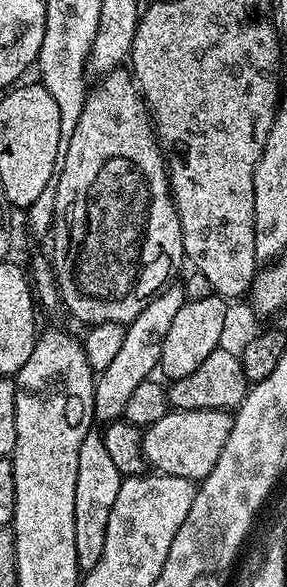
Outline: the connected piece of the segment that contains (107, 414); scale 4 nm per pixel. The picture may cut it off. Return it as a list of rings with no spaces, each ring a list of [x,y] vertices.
[[[174,281],[158,295],[131,323],[125,324],[124,342],[113,359],[112,365],[104,369],[97,376],[94,384],[94,417],[99,424],[105,425],[121,420],[126,414],[126,406],[132,398],[136,385],[140,385],[145,379],[151,378],[159,370],[160,349],[164,349],[164,336],[167,335],[176,313],[187,302],[186,288],[181,282]]]

